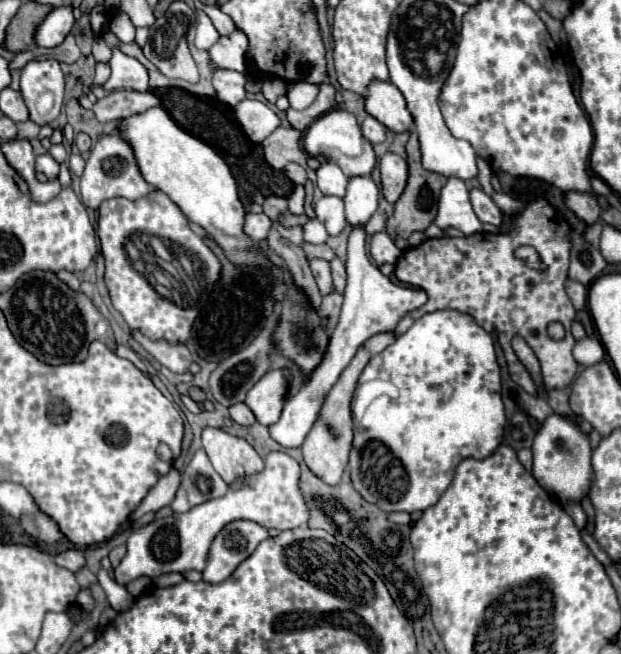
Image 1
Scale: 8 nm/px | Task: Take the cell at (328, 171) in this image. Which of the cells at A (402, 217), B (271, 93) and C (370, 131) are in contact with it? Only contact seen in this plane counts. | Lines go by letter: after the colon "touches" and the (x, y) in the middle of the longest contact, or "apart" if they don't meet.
A: apart
B: apart
C: apart

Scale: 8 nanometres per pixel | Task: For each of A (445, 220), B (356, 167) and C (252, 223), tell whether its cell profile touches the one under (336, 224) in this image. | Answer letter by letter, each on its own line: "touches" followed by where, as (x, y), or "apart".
A: apart
B: apart
C: apart

